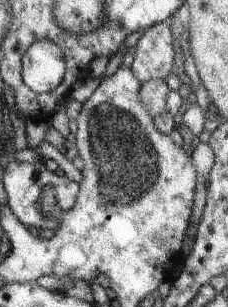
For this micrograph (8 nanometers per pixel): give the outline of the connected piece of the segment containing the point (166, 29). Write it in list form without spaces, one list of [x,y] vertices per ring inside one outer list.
[[[165,22],[154,23],[138,39],[132,66],[142,82],[167,78],[173,65],[173,40],[171,27]]]

